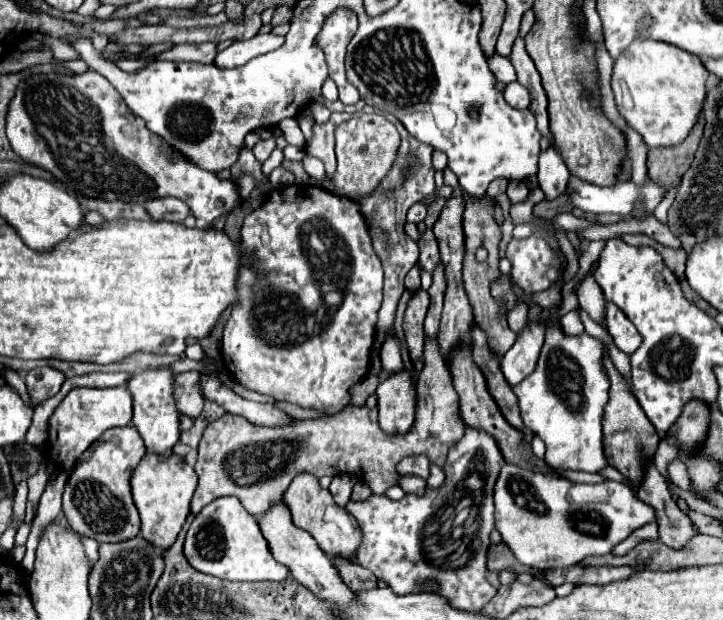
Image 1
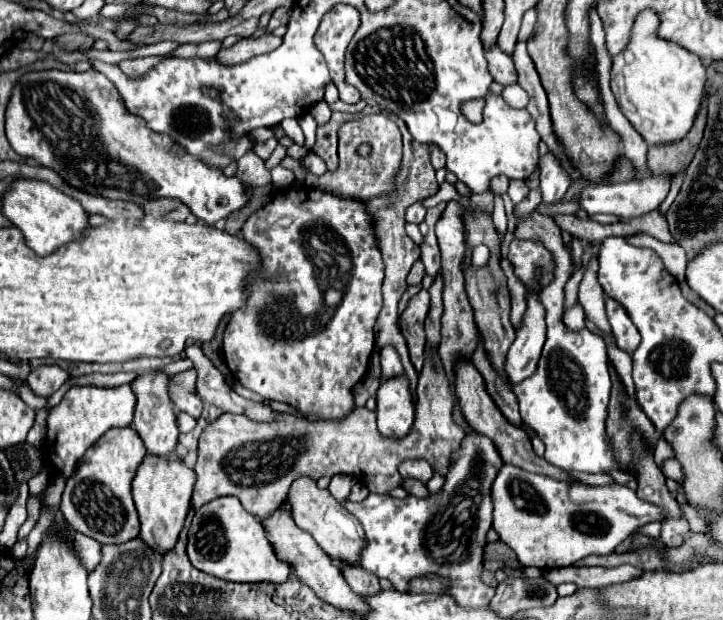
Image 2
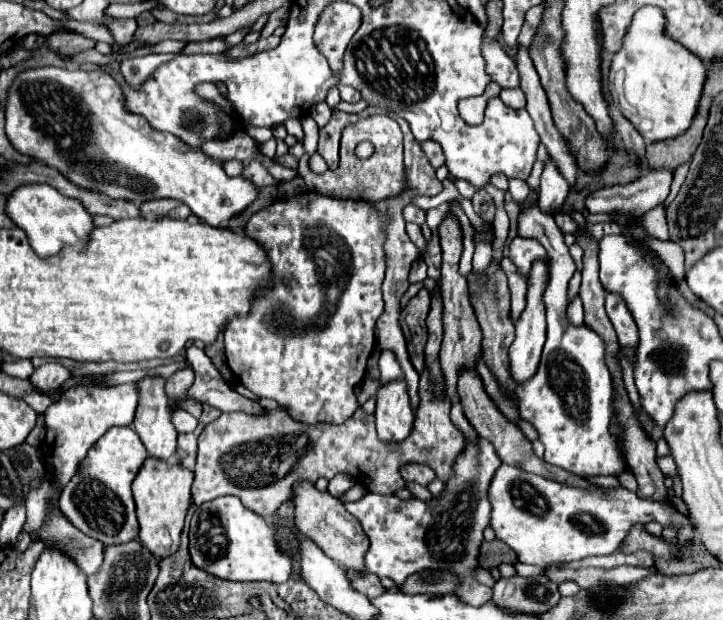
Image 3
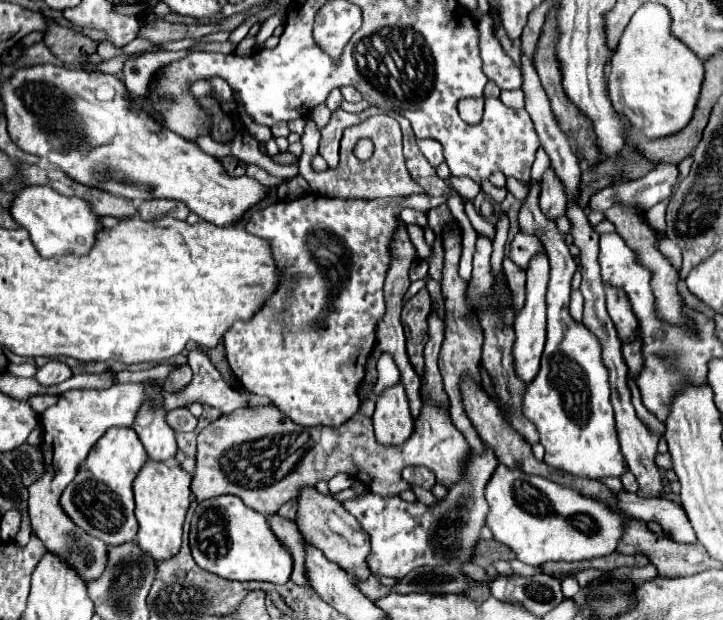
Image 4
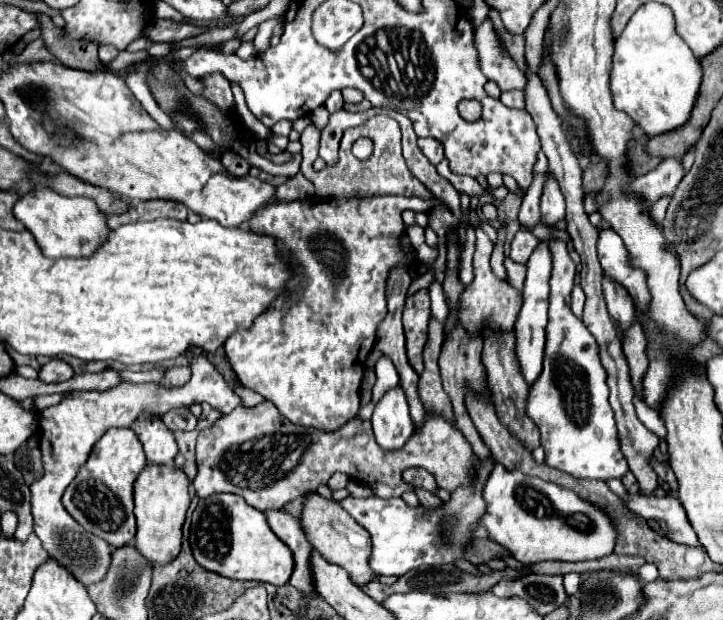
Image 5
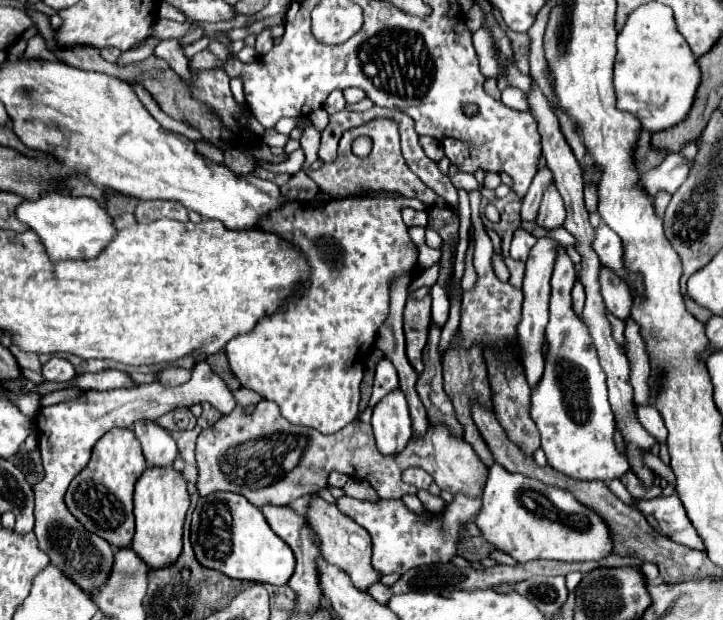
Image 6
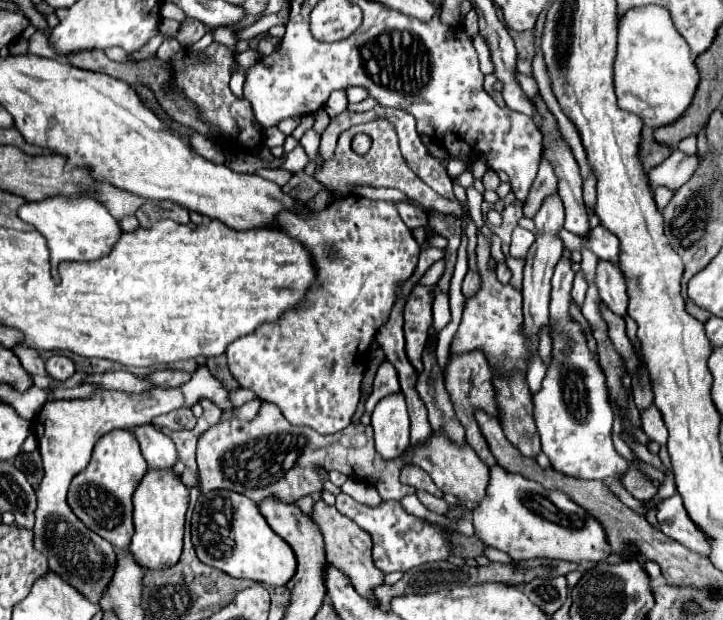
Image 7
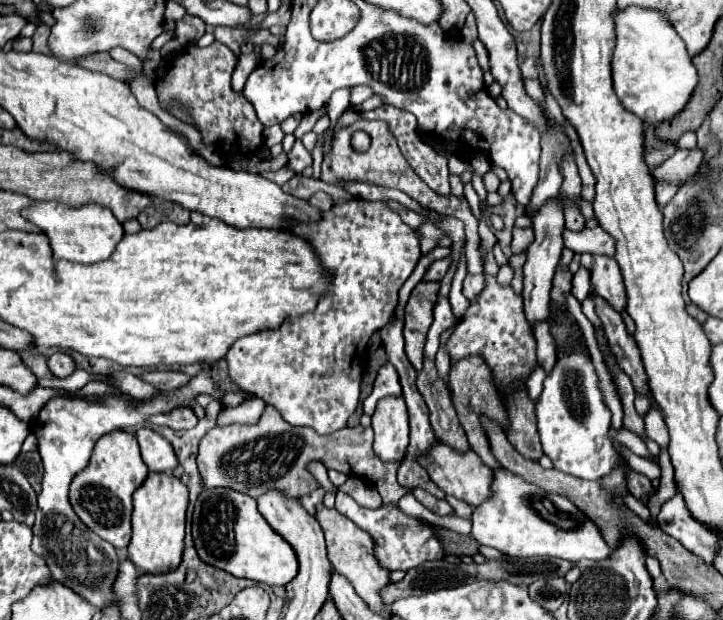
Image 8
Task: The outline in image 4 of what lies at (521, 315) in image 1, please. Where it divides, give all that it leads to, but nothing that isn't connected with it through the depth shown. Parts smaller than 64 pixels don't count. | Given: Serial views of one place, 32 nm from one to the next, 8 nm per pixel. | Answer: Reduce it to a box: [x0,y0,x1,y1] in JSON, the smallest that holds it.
[502,258,526,314]

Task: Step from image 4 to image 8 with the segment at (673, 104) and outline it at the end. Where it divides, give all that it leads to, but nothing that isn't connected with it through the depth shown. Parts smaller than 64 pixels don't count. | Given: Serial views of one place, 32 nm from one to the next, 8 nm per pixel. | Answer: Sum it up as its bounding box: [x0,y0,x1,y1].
[612,6,698,126]

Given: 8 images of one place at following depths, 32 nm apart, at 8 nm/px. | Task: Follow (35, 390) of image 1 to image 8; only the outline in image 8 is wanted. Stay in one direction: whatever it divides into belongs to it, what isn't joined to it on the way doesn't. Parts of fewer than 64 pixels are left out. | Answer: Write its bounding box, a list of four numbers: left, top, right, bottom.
[48,352,74,378]

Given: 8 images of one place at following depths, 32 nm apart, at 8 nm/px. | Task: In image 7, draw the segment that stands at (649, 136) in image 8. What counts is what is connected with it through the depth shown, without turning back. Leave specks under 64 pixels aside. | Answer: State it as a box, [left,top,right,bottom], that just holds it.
[640,128,670,172]

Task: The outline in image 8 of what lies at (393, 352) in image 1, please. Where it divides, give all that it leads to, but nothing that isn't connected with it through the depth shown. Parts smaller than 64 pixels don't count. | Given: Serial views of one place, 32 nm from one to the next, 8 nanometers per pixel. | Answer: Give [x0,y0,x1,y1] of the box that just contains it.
[364,364,402,416]

